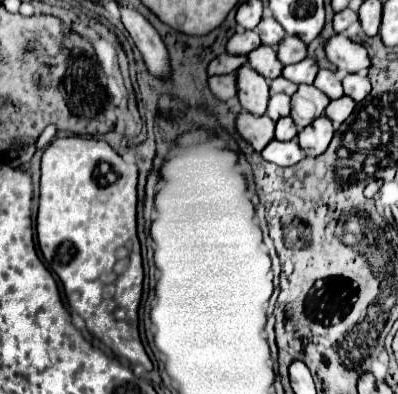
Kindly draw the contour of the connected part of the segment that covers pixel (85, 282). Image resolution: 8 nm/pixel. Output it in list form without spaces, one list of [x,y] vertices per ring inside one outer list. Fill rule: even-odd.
[[[80,136],[58,138],[44,150],[44,156],[42,156],[40,208],[36,218],[36,232],[38,232],[38,244],[42,250],[42,256],[62,280],[70,308],[84,318],[86,328],[100,342],[104,340],[104,344],[108,338],[110,348],[116,354],[128,358],[130,364],[142,364],[146,370],[152,370],[152,362],[138,334],[138,306],[142,298],[144,270],[142,270],[140,242],[136,236],[136,182],[138,182],[136,164],[126,162],[106,142],[80,138]],[[104,168],[106,172],[112,170],[112,176],[118,176],[114,184],[100,186],[96,182],[98,176],[102,176],[100,170]]]

